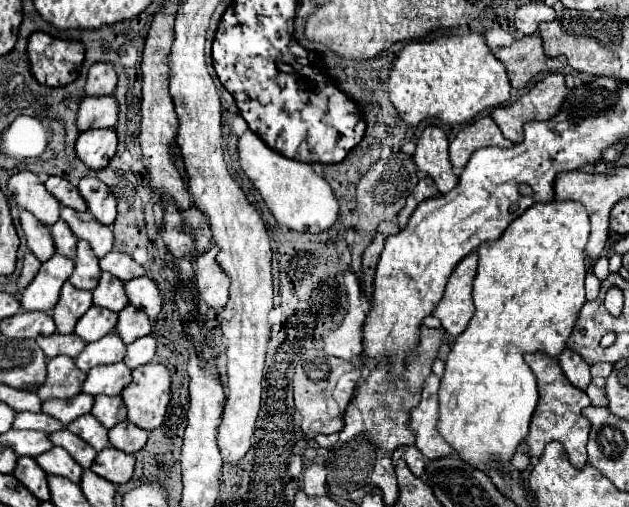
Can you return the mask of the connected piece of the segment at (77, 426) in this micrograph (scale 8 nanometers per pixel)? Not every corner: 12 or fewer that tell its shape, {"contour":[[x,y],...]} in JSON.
{"contour":[[92,414],[66,428],[86,440],[96,452],[108,442],[108,430]]}

